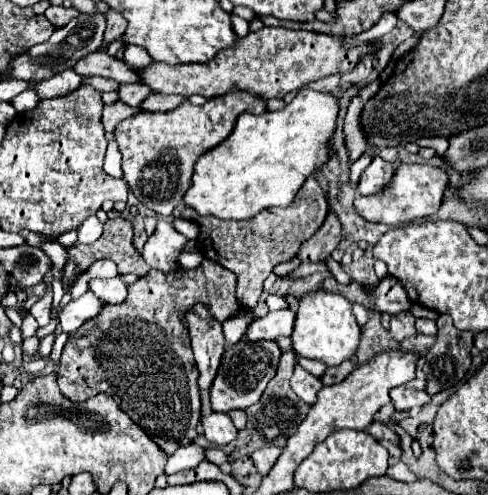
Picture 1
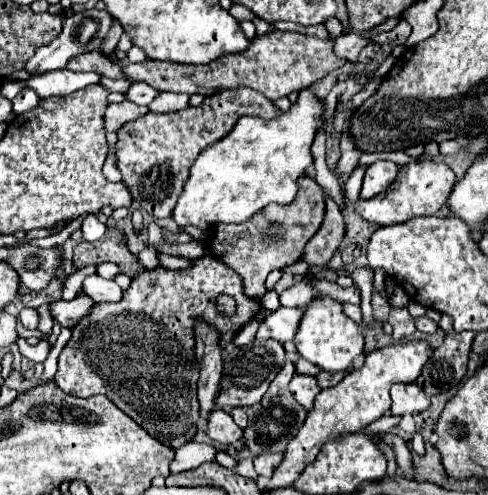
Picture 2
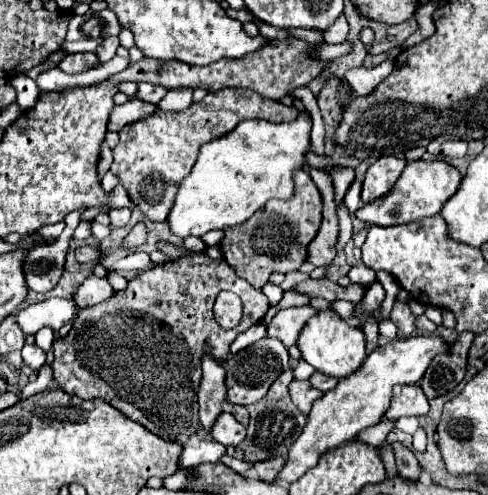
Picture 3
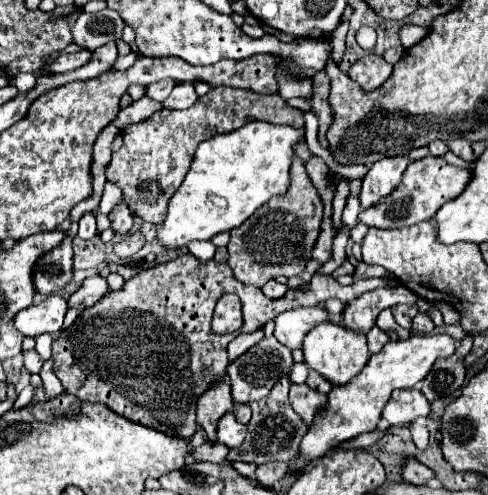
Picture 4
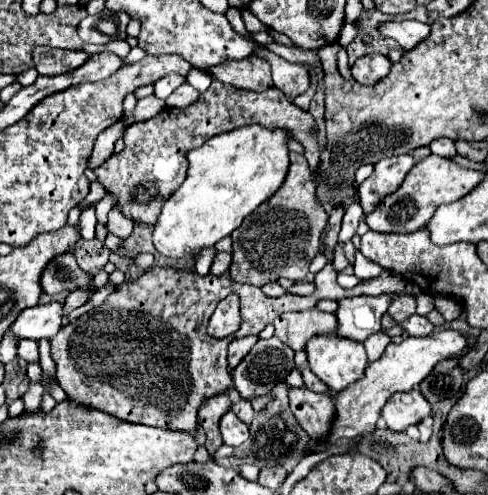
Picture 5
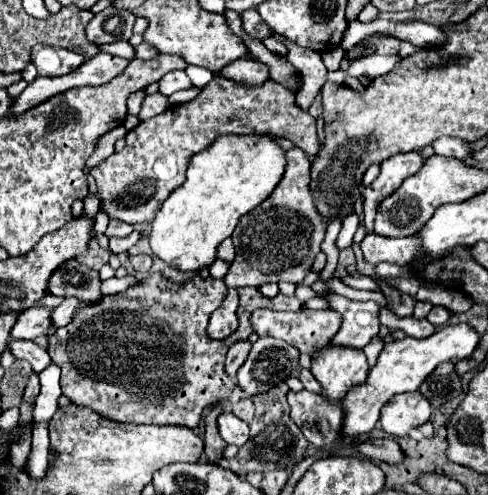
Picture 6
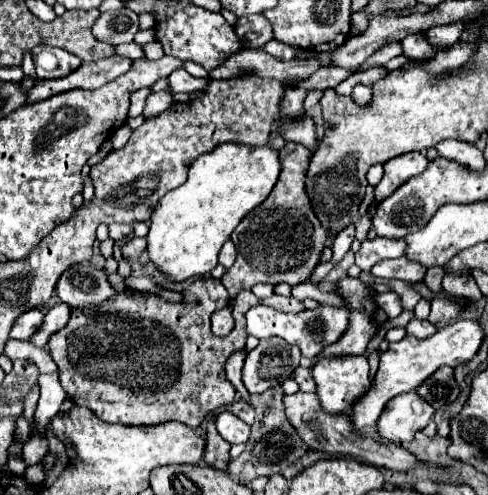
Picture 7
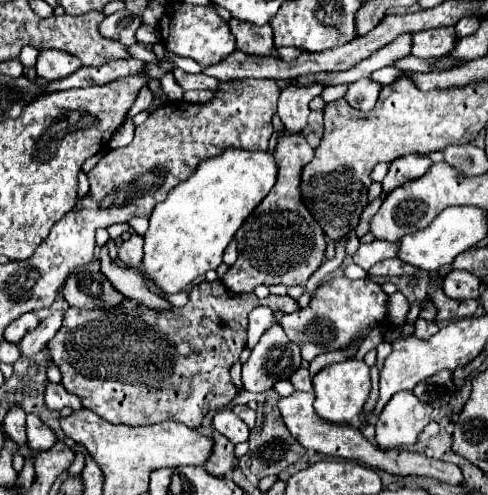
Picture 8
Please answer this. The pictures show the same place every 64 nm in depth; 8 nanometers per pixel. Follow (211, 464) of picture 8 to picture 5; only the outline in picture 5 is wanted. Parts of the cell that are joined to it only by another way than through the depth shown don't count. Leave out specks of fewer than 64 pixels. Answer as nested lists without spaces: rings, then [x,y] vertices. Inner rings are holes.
[[[342,208],[330,212],[328,228],[322,236],[328,262],[324,266],[324,272],[316,274],[316,292],[310,296],[284,294],[280,298],[271,298],[258,286],[232,282],[228,274],[208,274],[202,278],[196,272],[176,272],[172,268],[160,266],[152,266],[140,278],[124,282],[114,294],[104,300],[102,306],[94,308],[94,314],[88,312],[78,320],[62,326],[60,332],[50,340],[50,352],[58,368],[60,388],[68,394],[70,400],[116,416],[124,422],[184,430],[194,434],[200,420],[202,428],[206,430],[204,446],[210,454],[214,454],[224,444],[218,430],[218,420],[230,410],[228,394],[224,394],[232,386],[226,350],[234,338],[258,334],[278,314],[308,310],[322,298],[340,300],[360,294],[380,296],[384,292],[402,292],[410,296],[422,294],[420,286],[388,270],[384,270],[374,280],[358,284],[352,290],[340,288],[336,282],[336,270],[332,260],[334,248],[338,244],[342,216]],[[230,292],[236,292],[240,296],[242,326],[238,332],[216,340],[206,334],[206,326],[218,302]]]

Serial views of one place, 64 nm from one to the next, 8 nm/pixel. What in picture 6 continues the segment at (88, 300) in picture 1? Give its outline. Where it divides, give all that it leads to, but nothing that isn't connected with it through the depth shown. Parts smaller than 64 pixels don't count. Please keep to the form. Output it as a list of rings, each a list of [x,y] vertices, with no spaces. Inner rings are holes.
[[[34,306],[28,312],[22,312],[12,328],[12,338],[16,340],[34,340],[38,336],[48,334],[50,324],[50,308]]]

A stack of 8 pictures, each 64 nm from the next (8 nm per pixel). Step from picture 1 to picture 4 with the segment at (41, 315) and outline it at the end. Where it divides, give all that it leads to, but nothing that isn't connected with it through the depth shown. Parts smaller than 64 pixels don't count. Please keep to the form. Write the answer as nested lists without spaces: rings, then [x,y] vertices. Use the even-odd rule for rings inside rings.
[[[44,334],[40,340],[36,340],[36,352],[42,356],[42,360],[50,360],[50,350],[52,350],[52,336]]]

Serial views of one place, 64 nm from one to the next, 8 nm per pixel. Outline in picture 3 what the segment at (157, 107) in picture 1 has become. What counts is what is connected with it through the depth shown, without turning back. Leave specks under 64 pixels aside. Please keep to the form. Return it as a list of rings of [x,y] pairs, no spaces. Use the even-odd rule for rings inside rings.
[[[172,88],[164,100],[158,102],[158,108],[160,110],[166,110],[166,112],[180,112],[180,110],[186,110],[190,104],[192,104],[192,88]]]

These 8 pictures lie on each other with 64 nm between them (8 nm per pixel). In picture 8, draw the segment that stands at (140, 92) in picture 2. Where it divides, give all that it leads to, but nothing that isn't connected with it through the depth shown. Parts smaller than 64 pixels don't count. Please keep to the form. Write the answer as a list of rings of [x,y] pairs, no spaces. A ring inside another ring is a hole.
[[[174,68],[172,70],[176,82],[184,88],[184,90],[214,90],[214,88],[220,88],[220,80],[212,78],[212,76],[206,76],[206,74],[188,74],[180,68]]]

